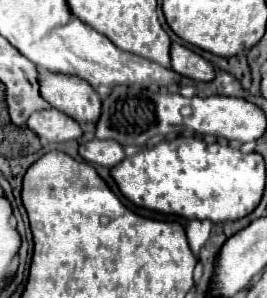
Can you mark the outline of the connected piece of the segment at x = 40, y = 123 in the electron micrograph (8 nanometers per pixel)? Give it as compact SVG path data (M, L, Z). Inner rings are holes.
M51 108L43 112L35 112L29 120L27 126L43 140L47 142L67 142L67 140L77 140L83 130L69 118L67 114Z

